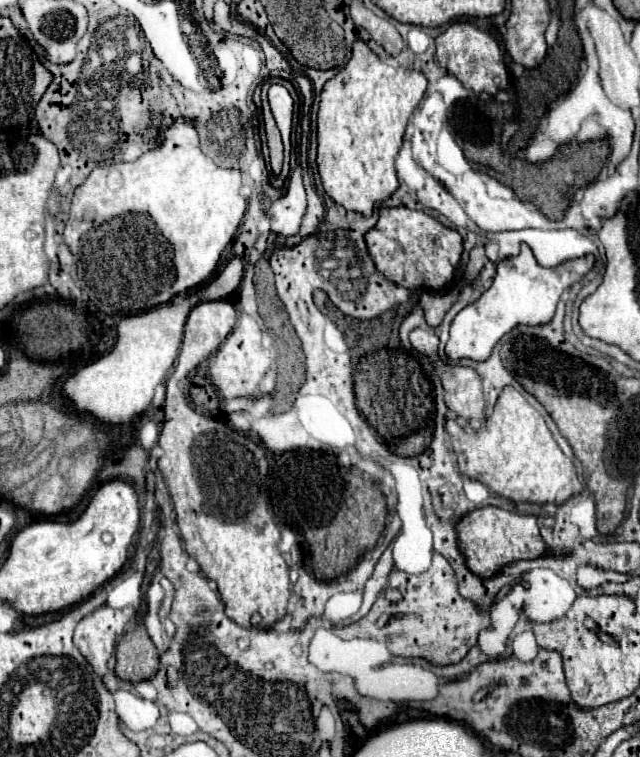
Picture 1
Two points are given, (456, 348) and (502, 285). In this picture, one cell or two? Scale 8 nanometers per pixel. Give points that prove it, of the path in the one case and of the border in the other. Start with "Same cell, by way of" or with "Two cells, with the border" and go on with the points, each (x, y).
Same cell, by way of (468, 332), (479, 319)

